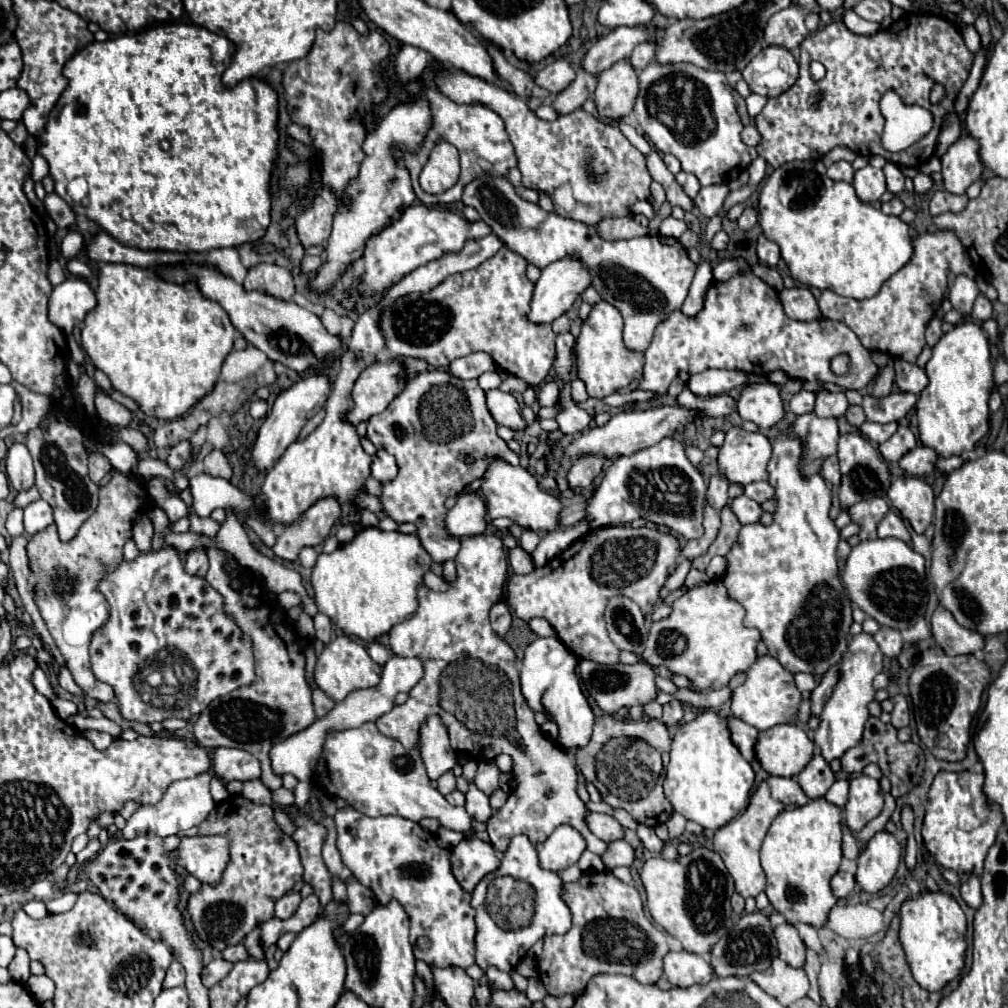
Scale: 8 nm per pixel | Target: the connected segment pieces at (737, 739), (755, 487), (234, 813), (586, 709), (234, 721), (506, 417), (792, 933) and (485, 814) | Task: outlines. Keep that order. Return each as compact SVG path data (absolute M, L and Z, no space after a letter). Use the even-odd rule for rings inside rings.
M726 717L726 725L730 729L730 739L738 747L742 757L746 761L756 759L754 757L754 745L758 739L758 729L754 729L752 725L746 725L744 721L738 721L736 717Z
M758 481L758 483L750 483L744 487L744 495L748 495L750 499L754 499L756 503L764 503L768 499L774 497L774 489L770 487L768 481Z
M242 795L228 797L206 821L178 835L224 835L230 841L230 863L224 869L222 881L218 885L202 883L186 903L198 939L216 951L242 943L250 931L274 917L274 903L278 897L302 879L302 863L296 843L276 825L272 807L256 805Z
M548 637L536 639L524 651L520 683L522 695L532 711L544 711L558 725L558 743L564 749L580 749L590 743L590 733L594 725L594 713L580 691L580 683L576 677L578 659L562 645L562 641Z
M222 549L208 551L210 569L206 575L206 583L222 593L226 613L234 617L236 625L250 637L254 645L254 661L256 661L256 681L236 689L224 697L214 699L196 719L194 737L202 747L236 747L252 753L262 763L262 783L268 789L282 787L282 777L274 775L270 767L268 751L274 743L306 729L314 723L314 705L312 691L306 683L306 657L304 647L306 639L300 637L294 627L288 623L286 613L280 609L276 601L270 599L268 589L256 581L256 577L248 571L242 571L240 577L232 577L224 571L226 563L234 563L228 559L228 553Z
M500 389L486 391L486 405L498 425L506 425L510 429L526 429L526 421L522 419L520 405L512 393L504 393Z
M778 923L774 927L774 935L778 941L778 951L780 951L778 957L786 961L790 967L802 967L806 959L806 947L796 927L790 923Z
M474 783L470 785L470 789L466 791L466 803L464 803L466 811L476 819L476 821L488 821L492 815L490 803L488 803L488 795L484 795Z

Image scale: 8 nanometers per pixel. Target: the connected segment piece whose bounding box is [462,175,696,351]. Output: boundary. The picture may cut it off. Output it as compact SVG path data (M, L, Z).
M484 175L474 179L464 187L462 203L474 207L508 249L520 253L528 263L540 269L566 255L582 257L594 275L594 289L622 313L624 343L632 351L646 351L656 325L664 321L670 311L682 307L696 273L696 265L688 259L686 249L678 239L644 235L628 241L602 241L594 227L548 213L538 205L524 201L504 177Z

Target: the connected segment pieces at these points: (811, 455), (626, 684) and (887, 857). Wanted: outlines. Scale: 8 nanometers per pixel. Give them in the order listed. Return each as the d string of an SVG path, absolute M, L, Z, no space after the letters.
M806 413L794 419L790 425L794 437L802 443L802 461L804 465L810 463L820 463L826 457L836 453L836 443L838 443L838 423L836 419L822 419L816 417L814 413Z
M582 659L580 661L580 675L582 675L582 681L584 681L588 693L594 697L596 705L604 713L616 713L620 707L646 705L646 703L654 701L656 693L658 693L656 685L654 685L656 673L652 671L650 665L644 665L644 663L634 663L634 665L624 665L624 663L600 665L600 663Z
M880 831L868 843L858 857L856 883L866 893L882 891L896 875L902 857L902 847L894 835Z

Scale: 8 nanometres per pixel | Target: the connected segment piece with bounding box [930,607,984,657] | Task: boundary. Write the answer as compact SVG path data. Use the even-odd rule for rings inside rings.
M938 607L932 613L930 623L932 623L932 635L946 655L954 657L954 655L976 653L984 647L984 637L980 633L974 633L972 629L958 625L952 613L946 613L946 609L942 607Z

